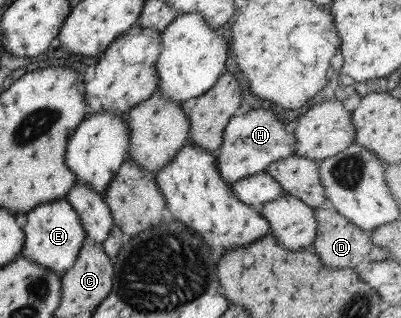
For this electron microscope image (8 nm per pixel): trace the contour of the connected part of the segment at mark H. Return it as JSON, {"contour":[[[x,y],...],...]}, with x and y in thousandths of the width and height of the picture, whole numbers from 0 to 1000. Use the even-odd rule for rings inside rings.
{"contour":[[[653,336],[623,343],[603,362],[581,362],[561,393],[551,456],[536,475],[539,538],[554,569],[576,582],[623,550],[658,541],[681,506],[726,491],[736,456],[731,406],[741,377],[733,371],[713,387],[693,374],[688,355]]]}

